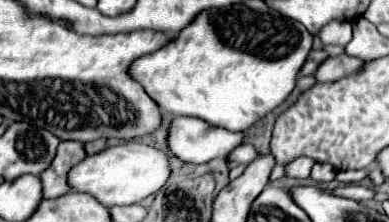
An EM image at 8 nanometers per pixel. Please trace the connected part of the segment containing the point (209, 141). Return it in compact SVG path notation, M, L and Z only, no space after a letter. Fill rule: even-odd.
M175 117L167 131L167 149L171 155L179 157L185 163L207 163L211 159L227 159L229 153L237 145L241 145L243 137L243 133L231 133L219 127L211 127L197 117Z

